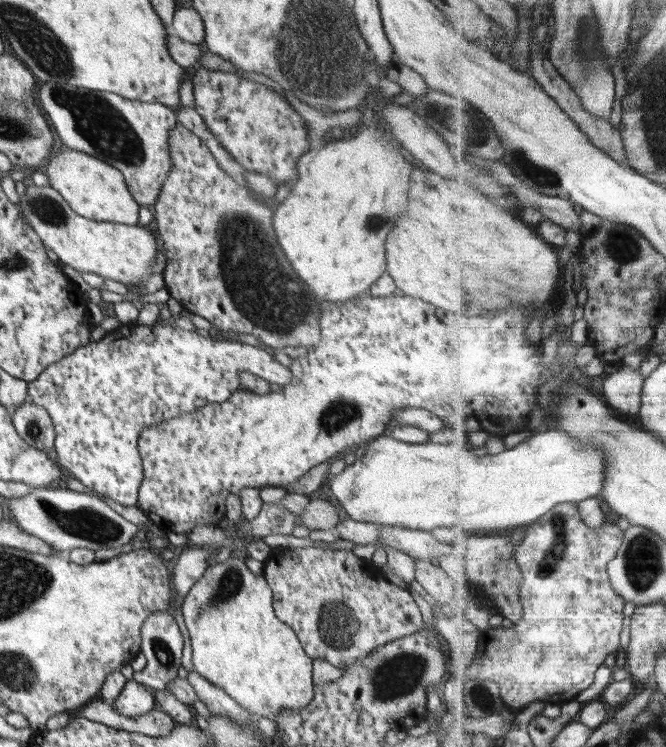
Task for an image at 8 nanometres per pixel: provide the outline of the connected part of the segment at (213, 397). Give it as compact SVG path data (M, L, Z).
M123 323L97 342L90 341L87 346L76 348L72 354L48 366L36 380L28 382L28 399L48 412L53 423L56 432L53 456L59 465L86 488L124 506L137 504L144 478L142 457L137 445L142 429L160 425L168 418L176 418L185 412L194 412L211 402L226 402L242 388L241 373L250 373L280 386L293 382L291 370L262 348L255 348L240 340L213 340L200 336L196 331L187 333L170 325Z

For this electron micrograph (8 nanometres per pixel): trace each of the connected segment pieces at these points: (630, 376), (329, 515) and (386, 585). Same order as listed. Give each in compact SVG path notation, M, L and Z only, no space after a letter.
M623 366L604 380L604 393L616 412L639 418L646 381L647 378L640 374L640 368L636 371Z
M326 498L312 499L306 505L304 514L297 516L297 524L311 530L333 531L340 523L340 512Z
M274 547L265 562L263 575L273 592L275 615L294 629L306 654L313 659L324 659L339 669L352 666L380 646L414 634L430 623L408 588L392 580L373 562L354 555L348 549Z

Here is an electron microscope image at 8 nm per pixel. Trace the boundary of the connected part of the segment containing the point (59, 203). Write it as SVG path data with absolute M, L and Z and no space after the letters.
M33 185L20 186L20 203L17 205L21 216L41 238L45 247L58 255L59 260L72 266L78 272L99 274L122 282L127 288L142 287L149 276L156 255L161 250L157 235L146 230L142 225L128 226L115 222L100 222L92 218L80 216L64 200L64 197L51 186L38 187Z

